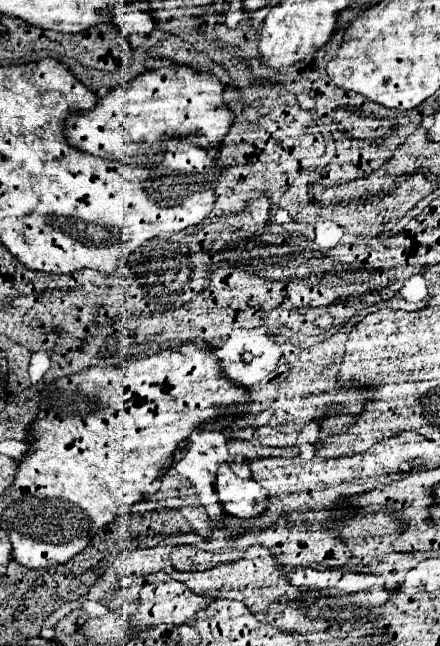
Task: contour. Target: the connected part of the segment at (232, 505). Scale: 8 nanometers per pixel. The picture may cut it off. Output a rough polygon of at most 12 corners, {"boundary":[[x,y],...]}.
{"boundary":[[229,463],[217,469],[219,503],[251,519],[267,509],[269,491],[241,479]]}

